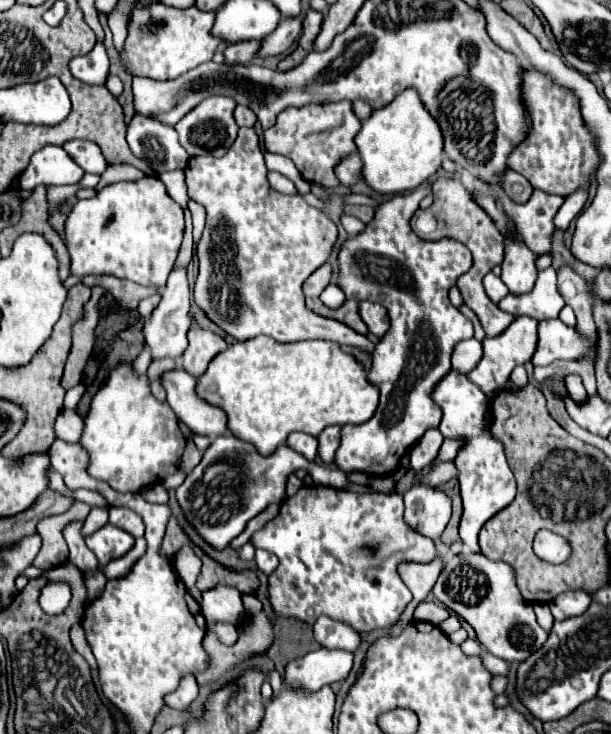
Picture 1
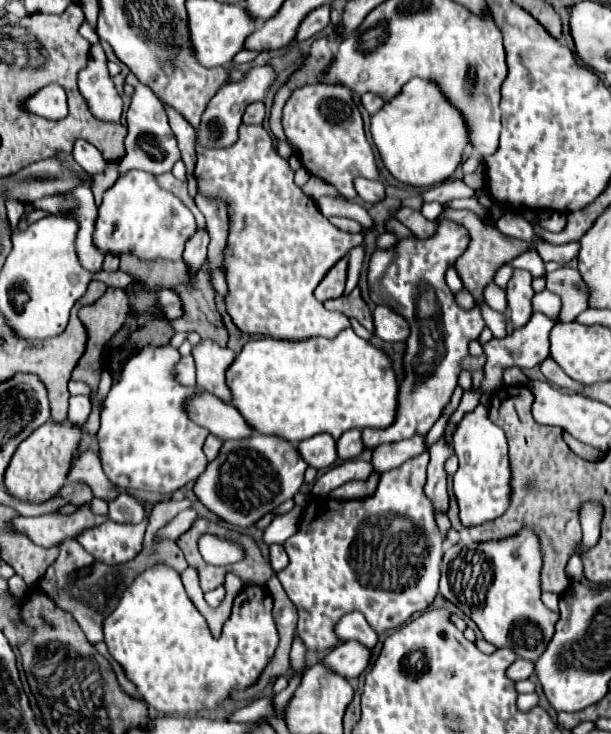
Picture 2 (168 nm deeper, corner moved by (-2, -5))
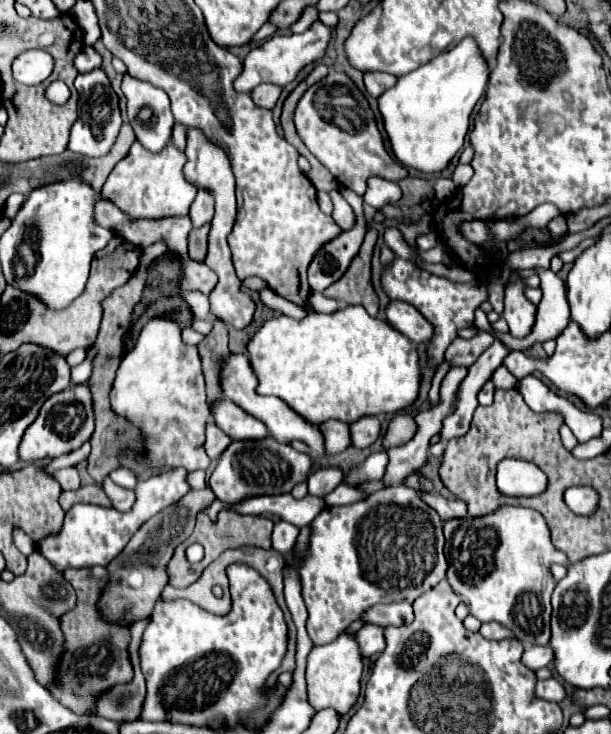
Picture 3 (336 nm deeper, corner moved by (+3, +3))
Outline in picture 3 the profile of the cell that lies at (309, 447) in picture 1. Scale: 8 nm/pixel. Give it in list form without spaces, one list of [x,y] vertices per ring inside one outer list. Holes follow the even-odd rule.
[[[326,421],[320,425],[322,427],[322,433],[326,437],[326,453],[328,455],[334,455],[334,453],[340,453],[344,449],[348,449],[352,445],[352,439],[350,439],[350,425],[348,423],[342,423],[342,421]]]

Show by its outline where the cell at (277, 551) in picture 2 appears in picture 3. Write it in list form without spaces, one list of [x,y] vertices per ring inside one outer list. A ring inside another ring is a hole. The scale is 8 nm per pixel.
[[[278,521],[274,525],[274,533],[272,533],[272,547],[276,551],[282,553],[290,553],[296,545],[296,537],[298,537],[300,529],[288,521]]]

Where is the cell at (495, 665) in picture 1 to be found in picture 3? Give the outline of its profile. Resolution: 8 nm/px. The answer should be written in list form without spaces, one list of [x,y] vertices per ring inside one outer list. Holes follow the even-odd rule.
[[[530,645],[530,647],[524,649],[522,659],[524,659],[524,665],[528,665],[528,667],[534,669],[534,671],[538,671],[538,669],[542,669],[542,667],[552,665],[552,661],[554,661],[554,651],[550,651],[548,645]]]

